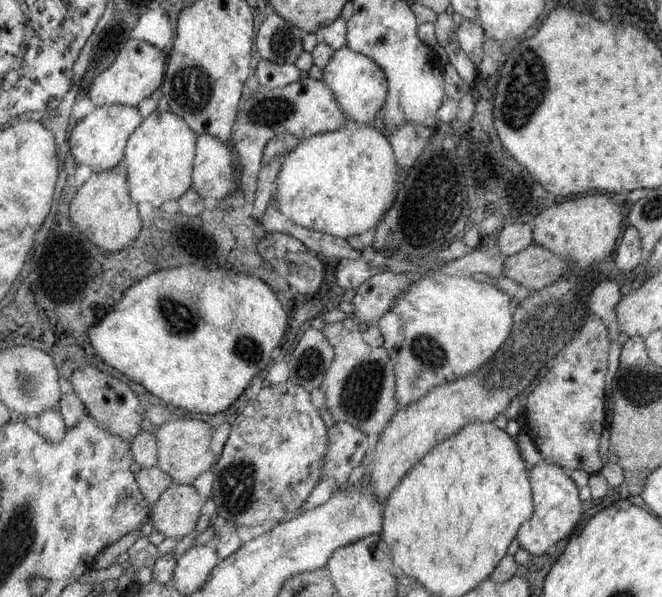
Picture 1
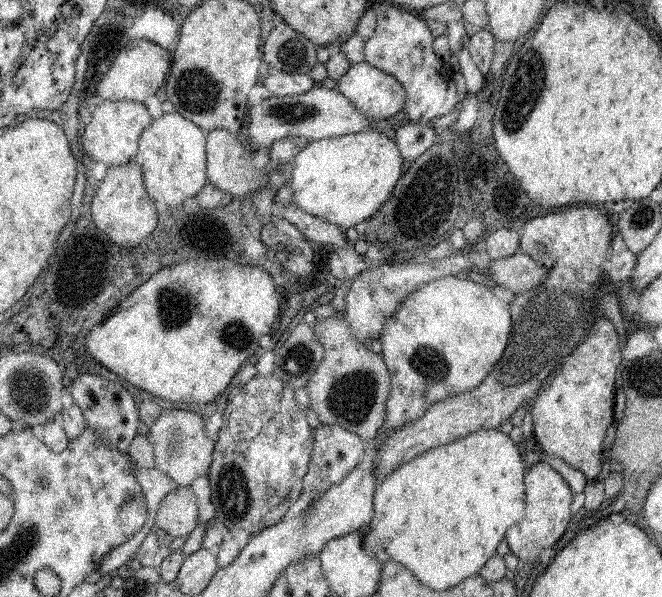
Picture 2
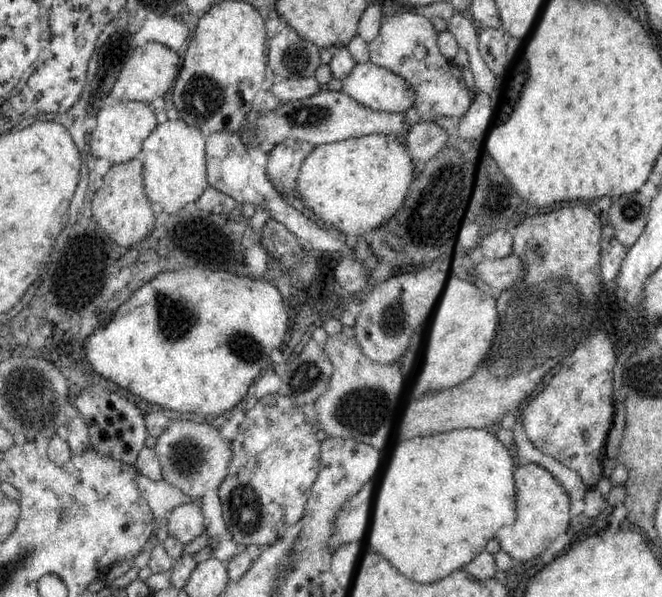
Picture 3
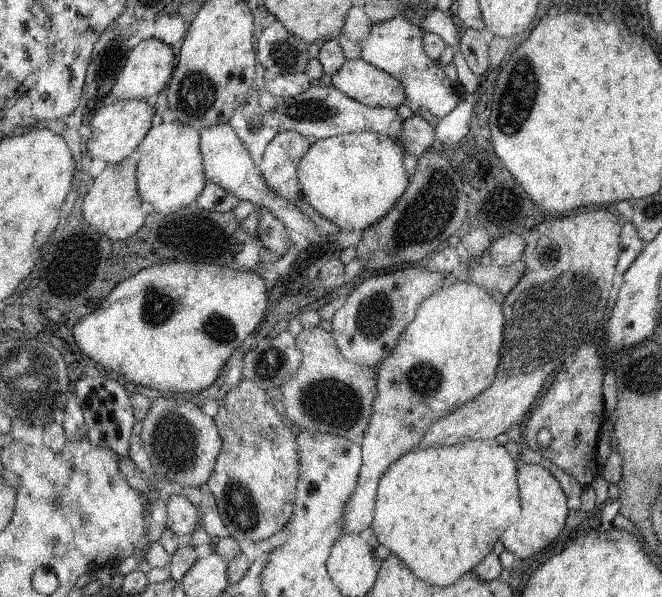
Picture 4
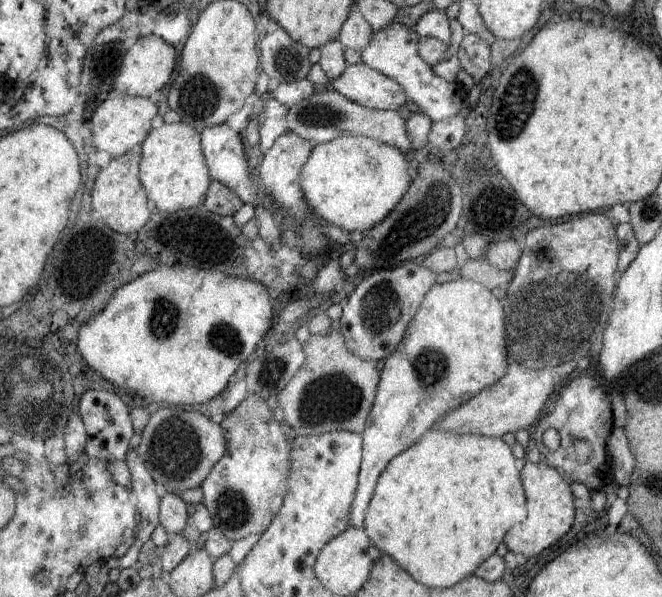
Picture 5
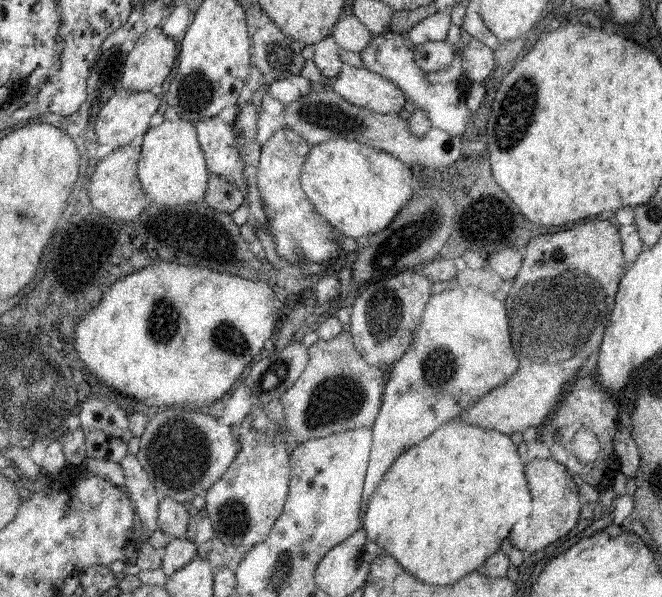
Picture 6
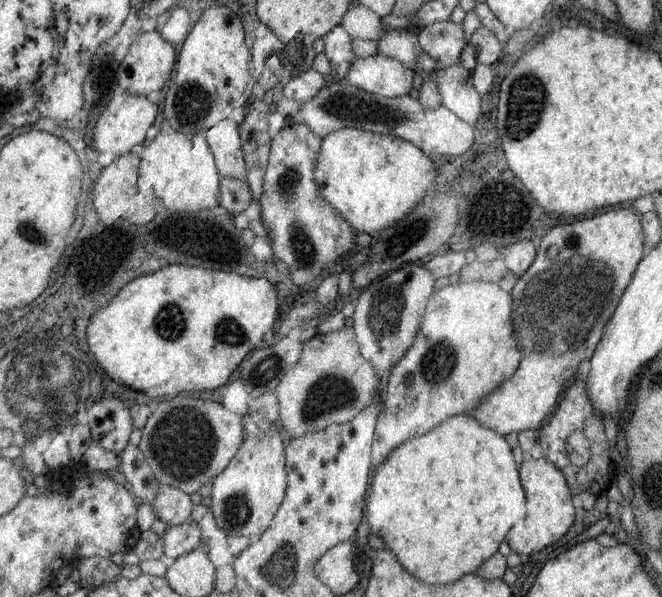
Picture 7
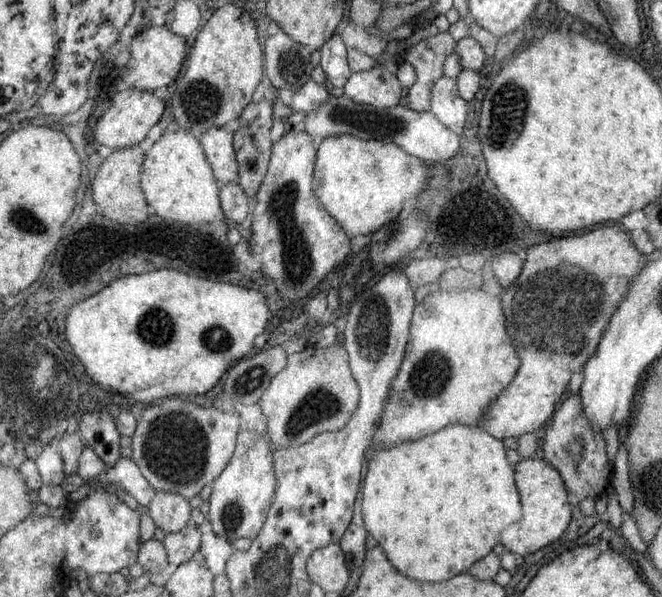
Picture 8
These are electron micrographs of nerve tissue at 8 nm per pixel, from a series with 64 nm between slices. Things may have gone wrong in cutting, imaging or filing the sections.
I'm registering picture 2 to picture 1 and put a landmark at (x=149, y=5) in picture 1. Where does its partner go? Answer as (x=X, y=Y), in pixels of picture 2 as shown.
(x=150, y=6)

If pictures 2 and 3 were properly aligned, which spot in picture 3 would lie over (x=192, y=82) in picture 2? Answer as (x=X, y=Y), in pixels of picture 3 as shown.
(x=198, y=86)

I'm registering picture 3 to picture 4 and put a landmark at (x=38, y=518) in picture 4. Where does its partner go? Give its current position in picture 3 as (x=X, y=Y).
(x=44, y=528)

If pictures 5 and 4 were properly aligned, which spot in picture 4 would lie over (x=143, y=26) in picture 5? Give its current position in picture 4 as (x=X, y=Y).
(x=145, y=26)

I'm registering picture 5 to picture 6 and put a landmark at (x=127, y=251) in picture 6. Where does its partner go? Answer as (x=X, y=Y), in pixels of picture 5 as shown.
(x=131, y=257)

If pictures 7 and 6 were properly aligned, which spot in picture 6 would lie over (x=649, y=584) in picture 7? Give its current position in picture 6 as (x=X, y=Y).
(x=653, y=578)

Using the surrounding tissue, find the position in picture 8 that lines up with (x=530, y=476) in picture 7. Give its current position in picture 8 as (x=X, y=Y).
(x=527, y=478)

